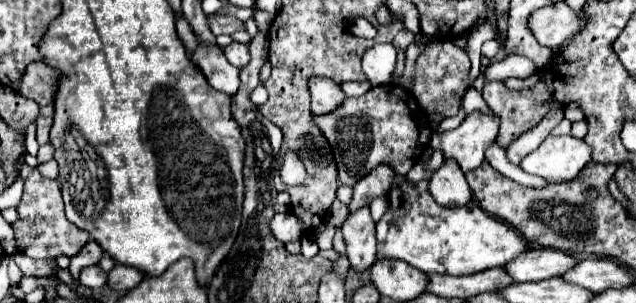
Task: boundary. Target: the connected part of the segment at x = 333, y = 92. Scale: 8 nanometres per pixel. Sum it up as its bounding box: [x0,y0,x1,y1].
[310,78,344,114]

